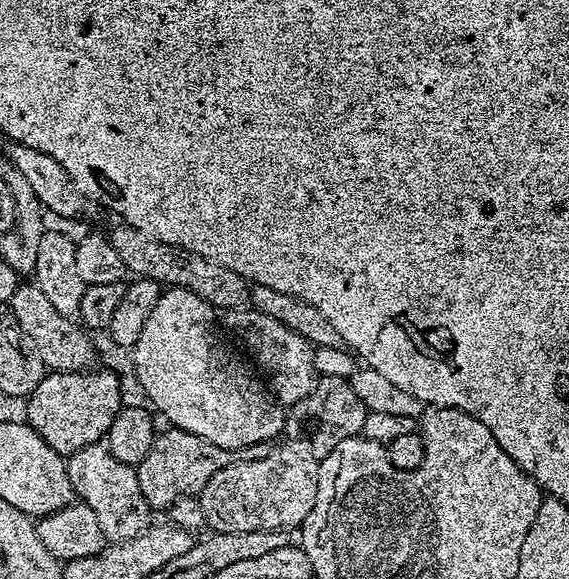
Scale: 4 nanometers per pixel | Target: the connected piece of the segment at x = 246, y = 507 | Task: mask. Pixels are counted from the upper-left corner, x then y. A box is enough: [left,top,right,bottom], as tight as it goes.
[197,445,319,532]

